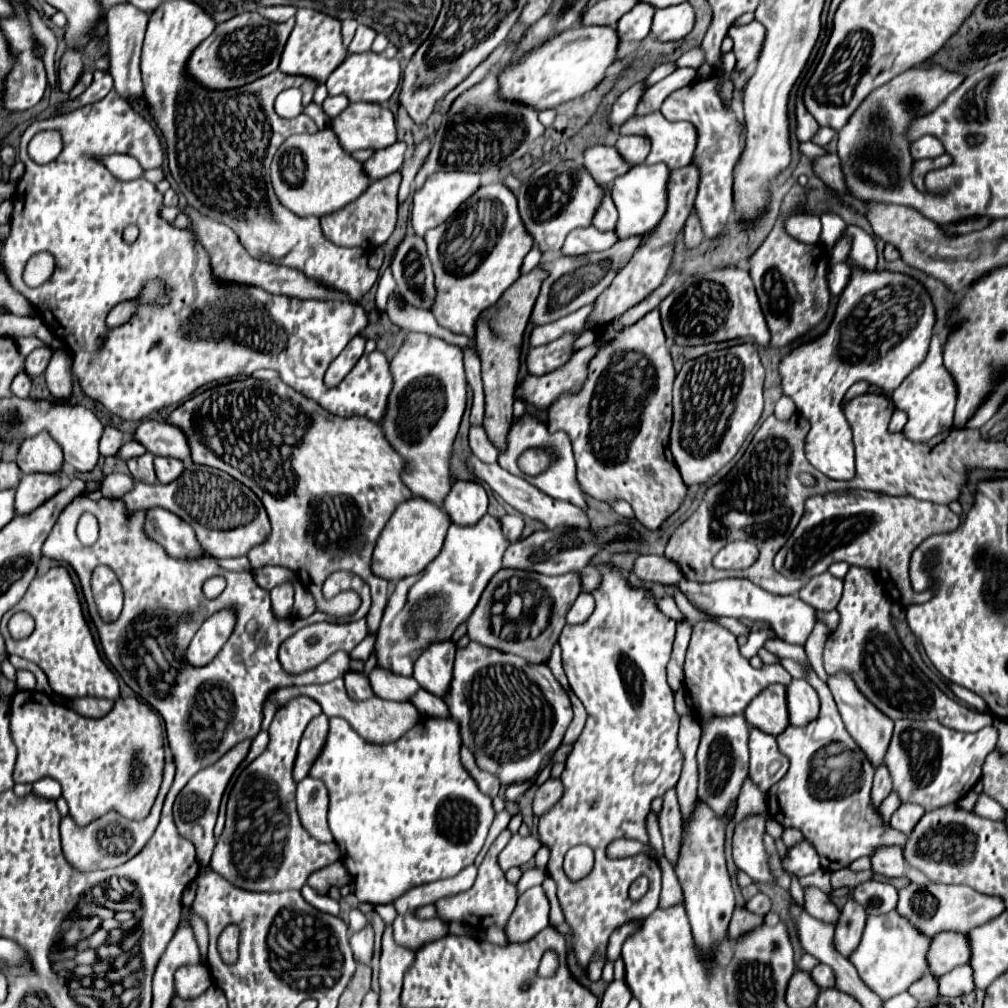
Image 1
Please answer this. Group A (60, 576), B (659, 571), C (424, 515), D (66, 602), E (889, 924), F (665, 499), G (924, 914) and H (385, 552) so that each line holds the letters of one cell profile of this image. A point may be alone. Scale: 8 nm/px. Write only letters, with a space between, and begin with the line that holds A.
A D
B
C H
E
F
G

